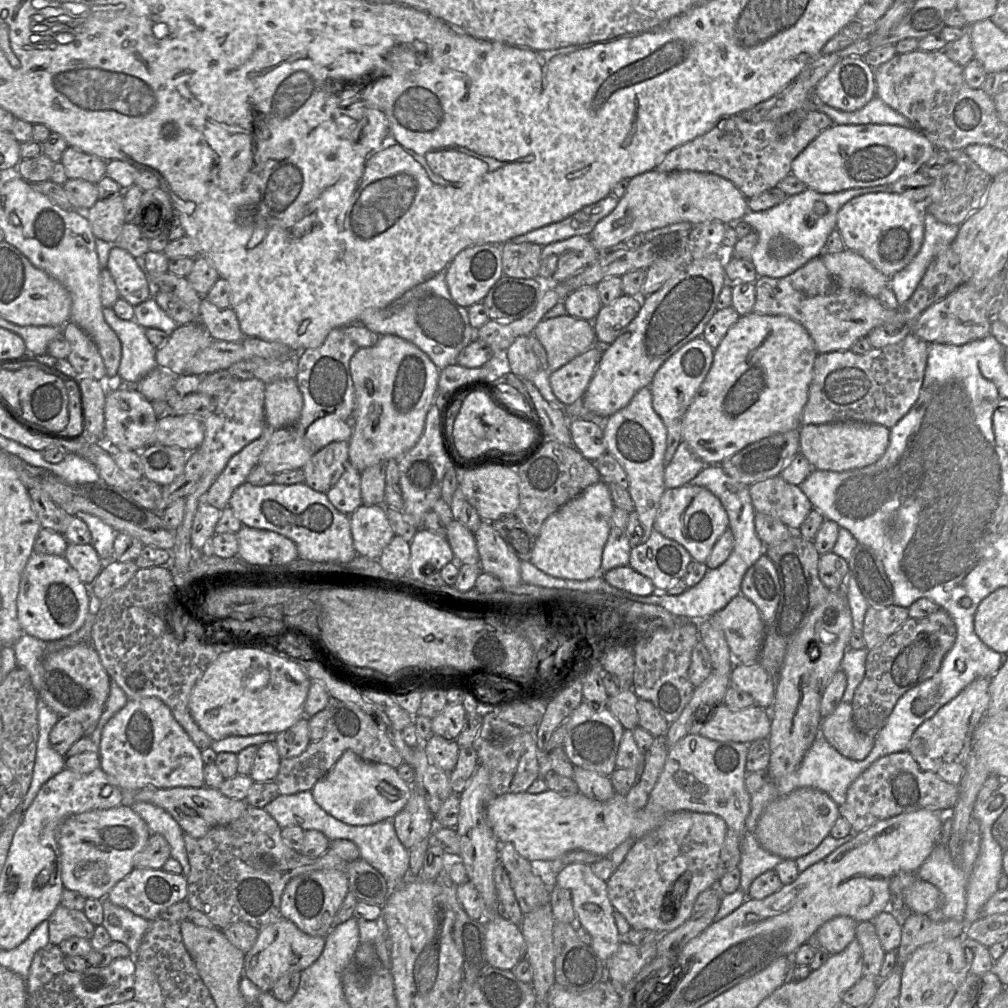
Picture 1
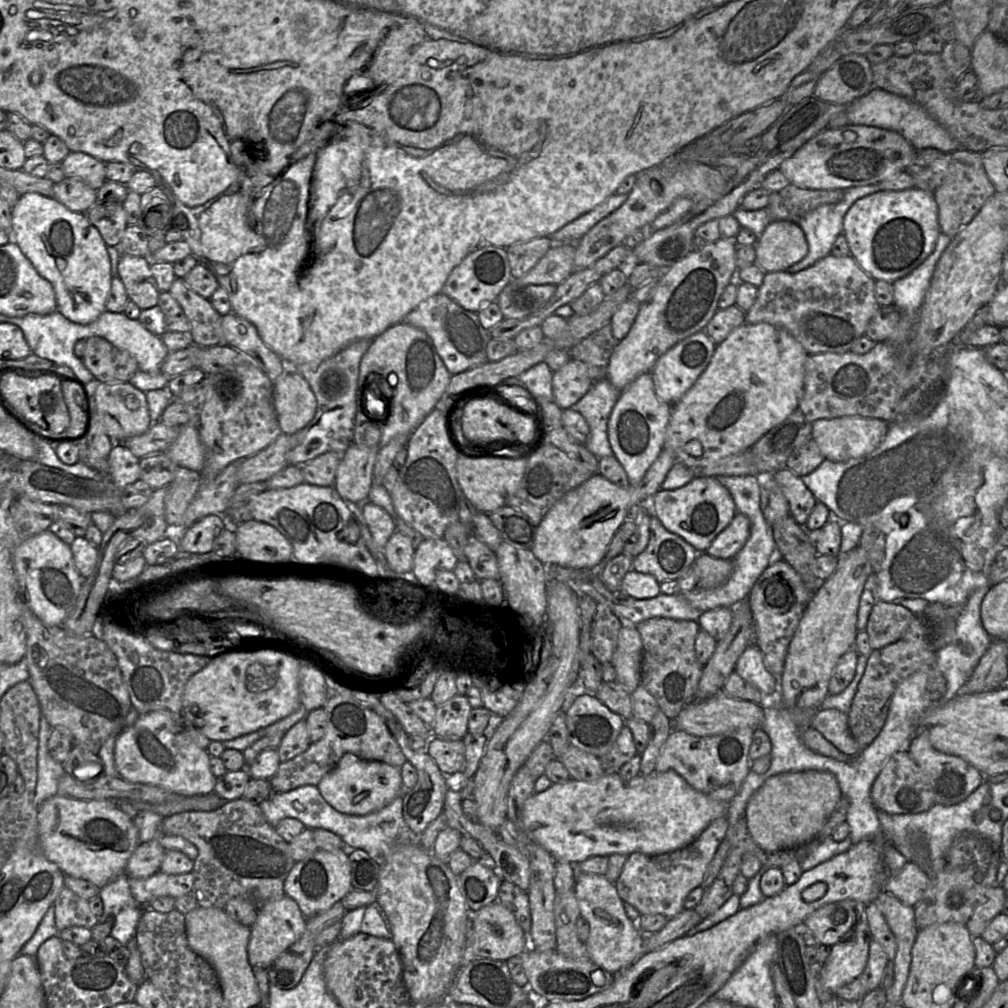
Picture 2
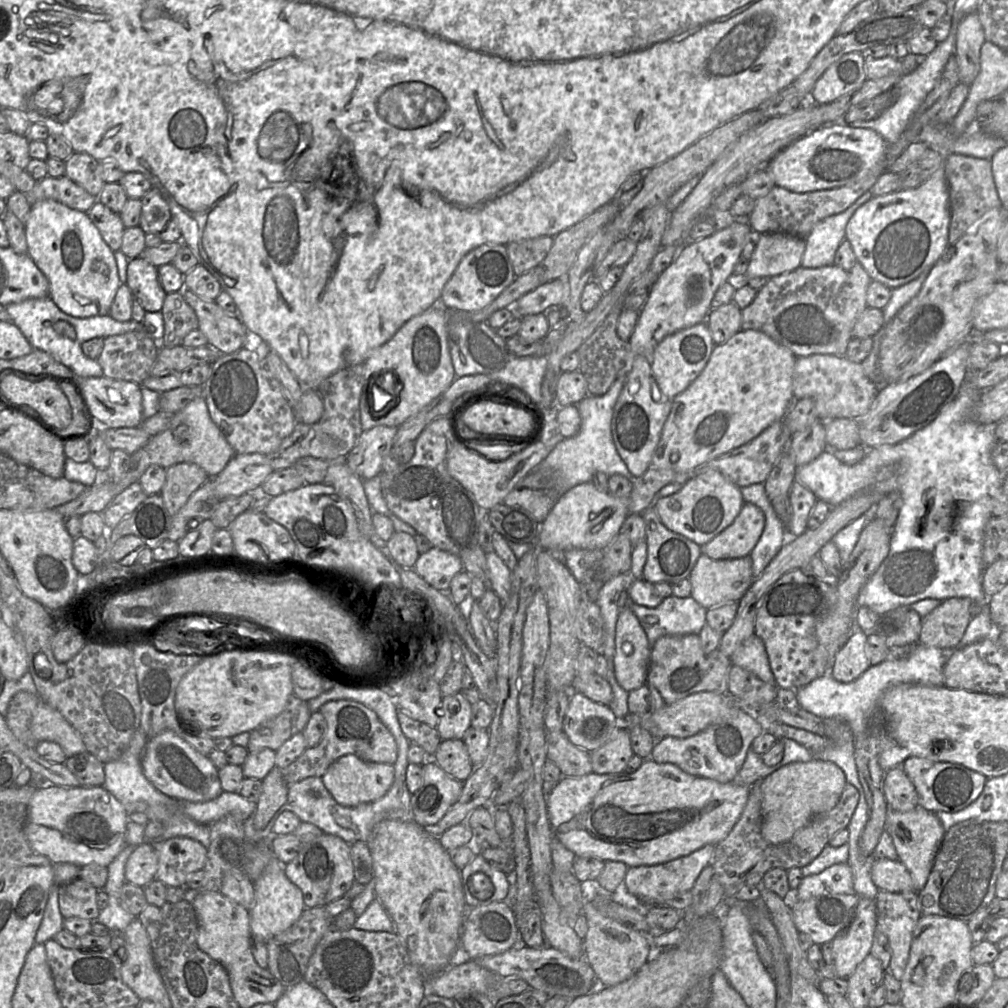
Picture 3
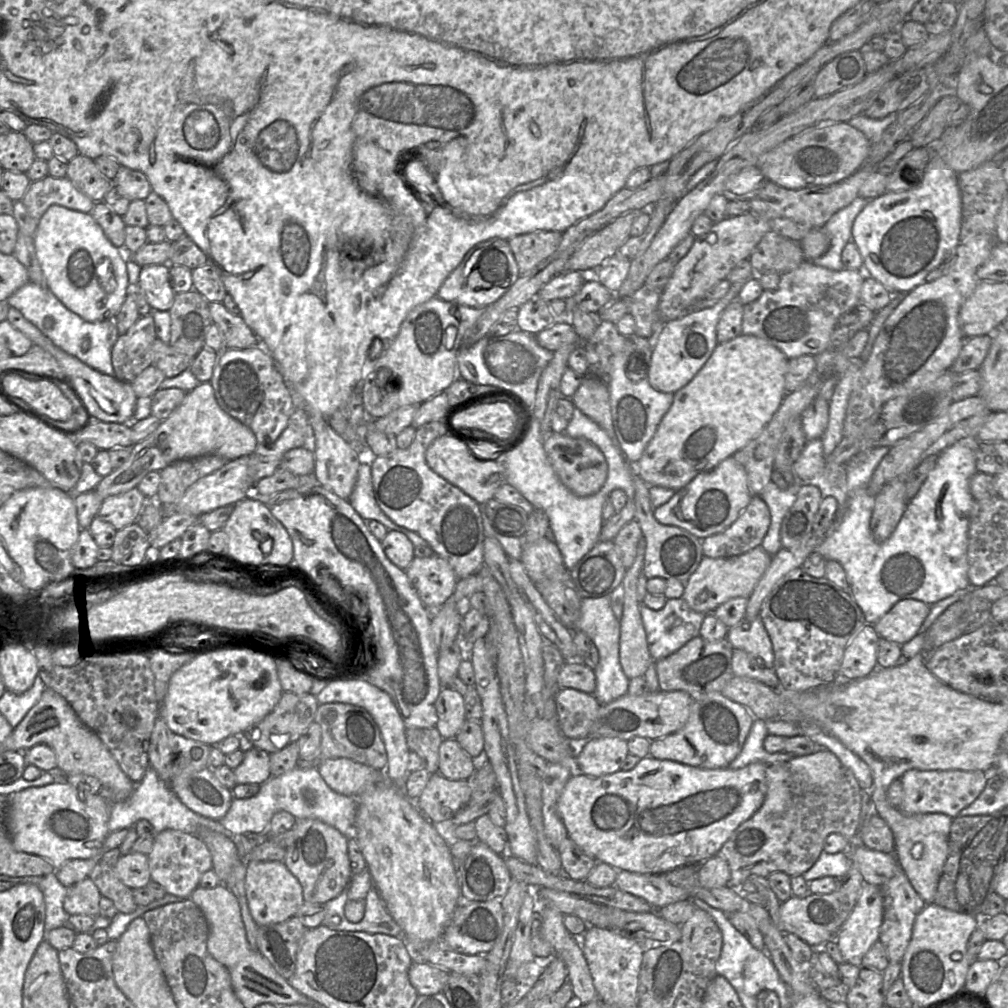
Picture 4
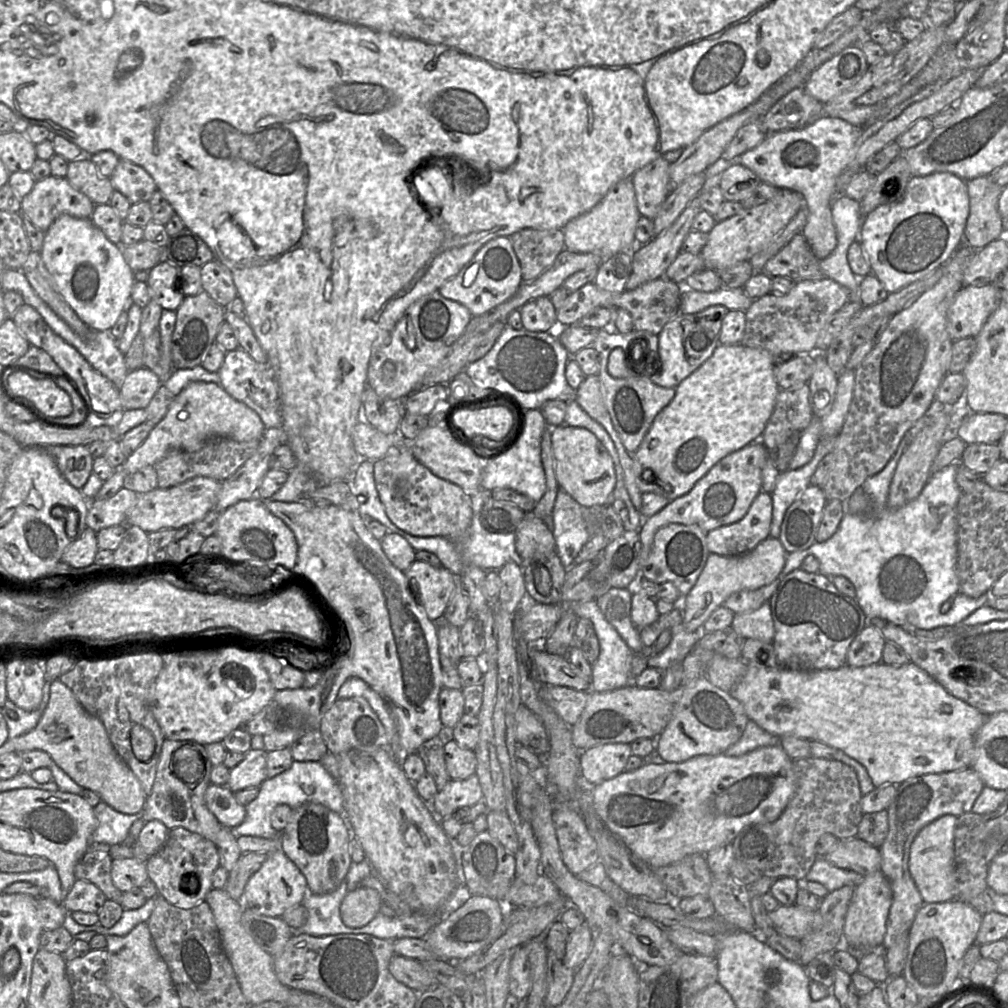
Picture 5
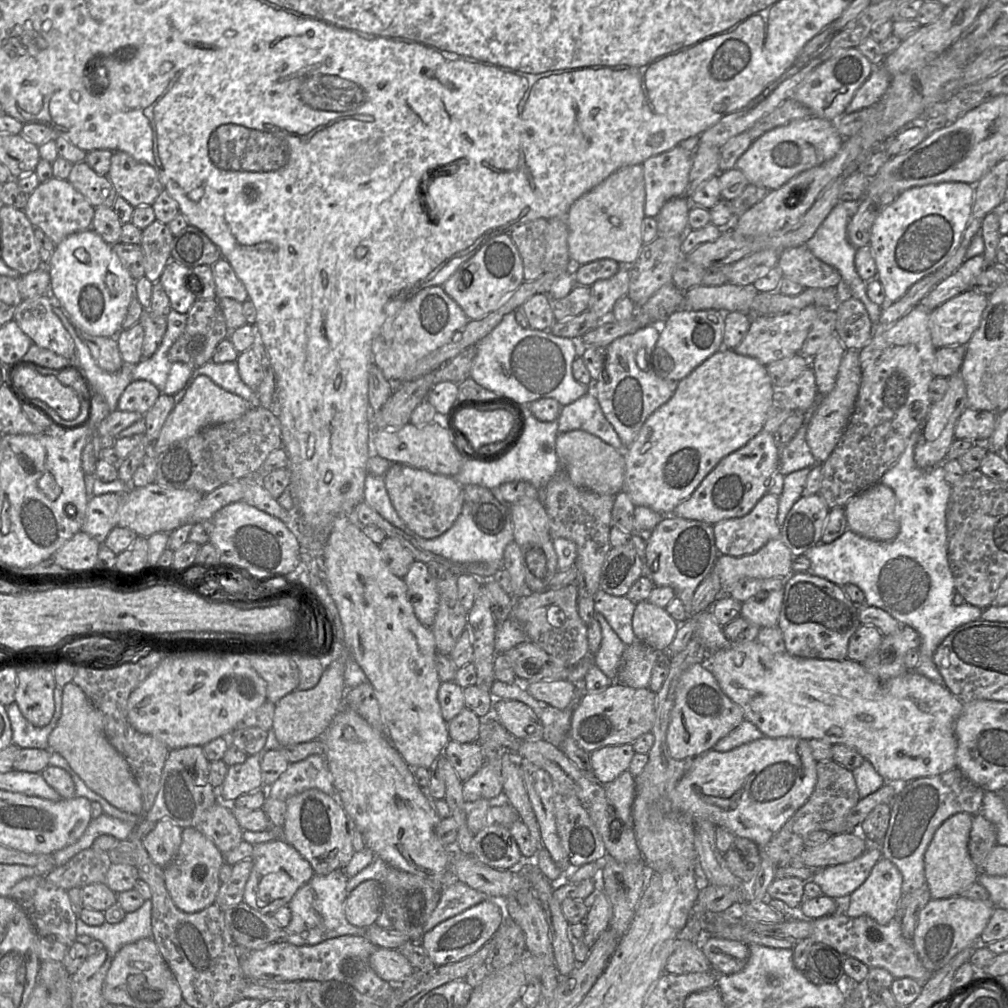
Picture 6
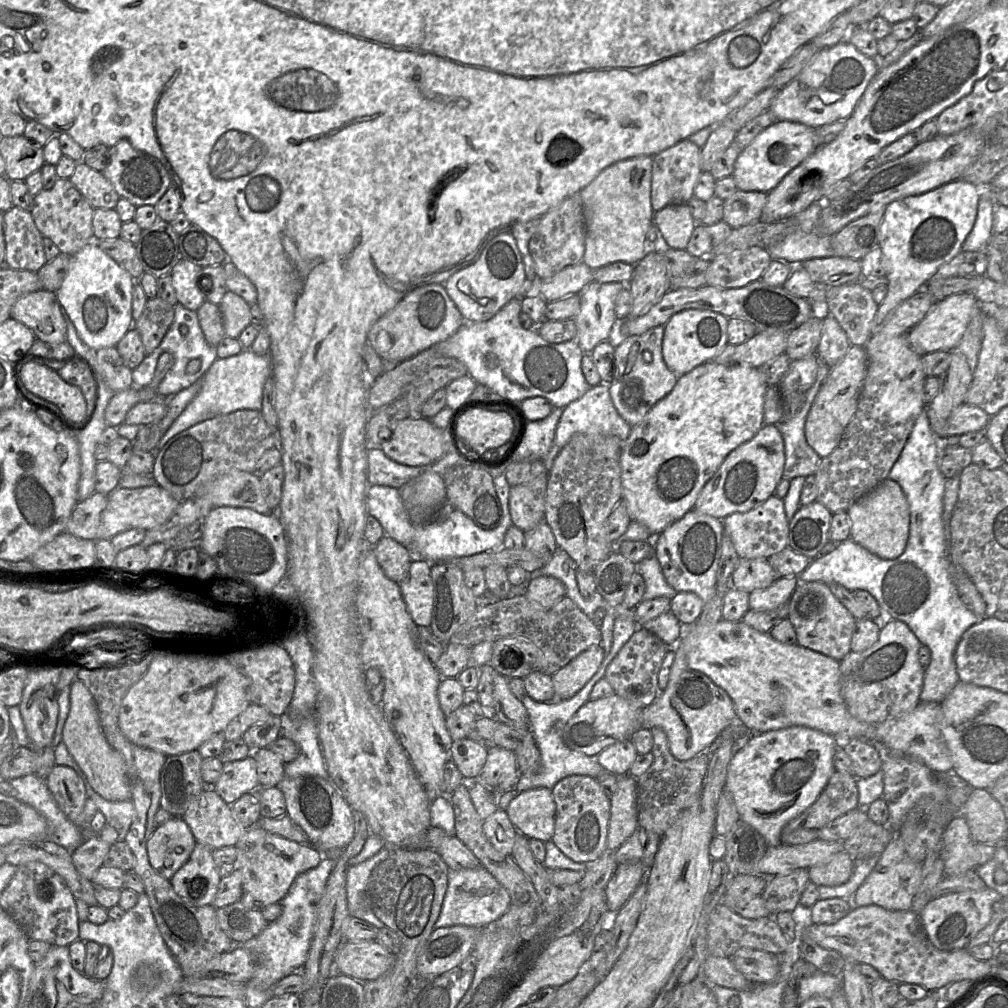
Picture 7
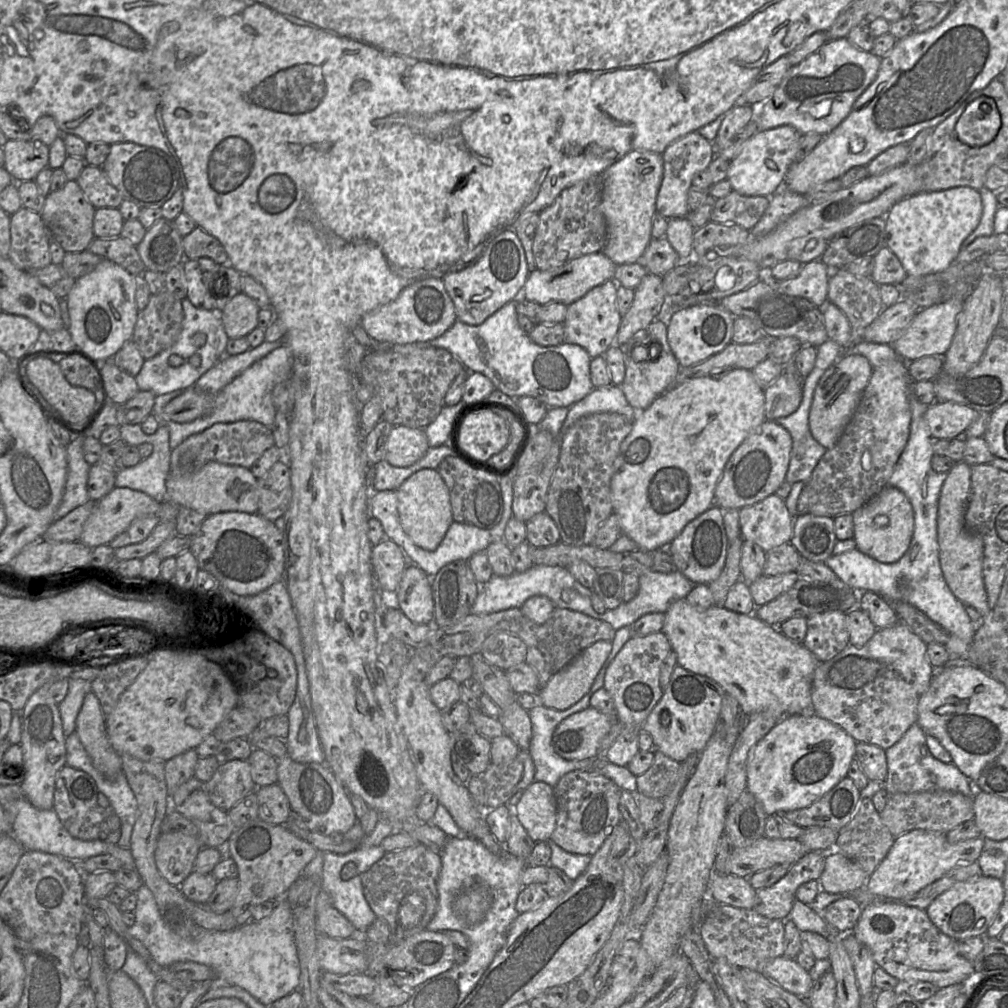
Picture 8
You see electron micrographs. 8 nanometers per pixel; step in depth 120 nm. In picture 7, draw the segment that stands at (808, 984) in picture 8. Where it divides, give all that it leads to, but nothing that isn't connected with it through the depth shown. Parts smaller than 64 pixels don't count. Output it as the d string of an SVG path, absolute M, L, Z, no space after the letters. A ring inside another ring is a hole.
M741 948L729 959L739 972L754 983L770 983L779 973L778 956L766 951Z

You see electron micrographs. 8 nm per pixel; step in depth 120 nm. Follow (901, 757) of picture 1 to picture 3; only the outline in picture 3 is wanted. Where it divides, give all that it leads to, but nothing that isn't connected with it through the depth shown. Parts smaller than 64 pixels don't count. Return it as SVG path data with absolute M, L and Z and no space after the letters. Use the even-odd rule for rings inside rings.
M902 766L891 768L884 774L882 792L892 810L908 812L920 807L916 789Z

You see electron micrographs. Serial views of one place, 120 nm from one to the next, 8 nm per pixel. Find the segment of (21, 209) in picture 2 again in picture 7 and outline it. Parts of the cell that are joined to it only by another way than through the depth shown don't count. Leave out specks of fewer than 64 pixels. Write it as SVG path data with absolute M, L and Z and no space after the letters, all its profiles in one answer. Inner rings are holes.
M92 240L71 255L67 275L56 296L86 345L93 350L116 347L134 323L132 297L135 281L138 280L105 253L97 241Z

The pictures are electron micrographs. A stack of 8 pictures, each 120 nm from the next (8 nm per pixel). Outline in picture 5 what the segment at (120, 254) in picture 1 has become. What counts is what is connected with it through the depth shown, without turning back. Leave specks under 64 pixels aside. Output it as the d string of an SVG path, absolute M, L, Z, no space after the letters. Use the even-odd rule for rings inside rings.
M161 261L148 272L147 286L150 300L155 300L163 309L176 311L186 297L182 294L181 267Z

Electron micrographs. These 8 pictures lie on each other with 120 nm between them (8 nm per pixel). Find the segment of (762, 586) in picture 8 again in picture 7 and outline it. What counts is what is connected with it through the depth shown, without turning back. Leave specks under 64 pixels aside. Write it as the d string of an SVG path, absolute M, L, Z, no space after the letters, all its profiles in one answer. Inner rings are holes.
M798 576L780 577L766 588L757 589L749 595L749 607L757 611L770 611L789 602L797 585Z

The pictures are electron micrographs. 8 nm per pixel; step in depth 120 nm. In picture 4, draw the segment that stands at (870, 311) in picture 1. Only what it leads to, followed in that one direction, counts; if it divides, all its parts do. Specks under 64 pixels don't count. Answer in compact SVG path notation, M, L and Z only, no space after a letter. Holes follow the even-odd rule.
M804 260L796 269L781 274L775 290L764 290L754 302L744 305L742 334L762 338L785 354L788 359L802 355L816 356L831 348L831 334L842 314L860 301L860 292L866 278L863 270L830 270Z

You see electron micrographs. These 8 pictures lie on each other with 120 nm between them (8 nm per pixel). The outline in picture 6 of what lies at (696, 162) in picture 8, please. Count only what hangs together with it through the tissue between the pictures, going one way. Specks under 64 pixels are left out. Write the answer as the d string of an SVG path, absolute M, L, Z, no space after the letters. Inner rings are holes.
M676 146L644 163L644 214L655 219L663 205L672 198L684 197L689 183L693 153Z

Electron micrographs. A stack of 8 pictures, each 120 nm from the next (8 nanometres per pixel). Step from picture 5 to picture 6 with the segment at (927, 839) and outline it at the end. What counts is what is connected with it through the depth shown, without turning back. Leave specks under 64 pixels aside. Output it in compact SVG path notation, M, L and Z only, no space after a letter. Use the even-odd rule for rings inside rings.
M964 812L954 814L935 831L924 854L924 874L931 899L958 896L961 891L977 882L979 872L968 851L972 817Z

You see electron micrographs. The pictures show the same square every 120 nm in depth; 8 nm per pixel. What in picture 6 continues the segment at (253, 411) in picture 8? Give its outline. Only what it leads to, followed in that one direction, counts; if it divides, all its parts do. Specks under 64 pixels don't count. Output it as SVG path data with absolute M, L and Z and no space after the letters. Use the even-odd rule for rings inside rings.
M211 360L201 367L195 368L185 386L173 395L174 406L181 401L194 379L199 375L207 376L216 385L247 400L252 406L260 406L256 391L242 381L236 361L214 363Z

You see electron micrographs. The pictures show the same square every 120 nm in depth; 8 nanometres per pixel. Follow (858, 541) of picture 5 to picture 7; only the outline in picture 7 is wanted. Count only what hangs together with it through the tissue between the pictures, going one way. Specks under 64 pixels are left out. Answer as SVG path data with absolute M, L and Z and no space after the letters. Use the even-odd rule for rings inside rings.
M925 409L917 418L887 478L900 485L910 510L908 540L905 550L898 558L879 558L848 538L840 542L832 552L820 554L813 559L798 575L800 582L837 583L849 591L868 591L887 618L904 622L921 645L927 646L931 652L930 663L924 670L920 700L938 703L949 695L959 681L955 650L961 636L981 619L964 607L951 576L948 529L943 521L943 497L947 479L939 469L941 451L942 442L933 433Z

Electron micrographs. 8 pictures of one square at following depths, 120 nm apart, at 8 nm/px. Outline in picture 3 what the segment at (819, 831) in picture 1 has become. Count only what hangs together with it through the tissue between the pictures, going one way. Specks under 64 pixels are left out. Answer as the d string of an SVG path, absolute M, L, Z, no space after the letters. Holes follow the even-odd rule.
M823 760L792 762L766 776L761 784L761 835L770 844L788 841L815 816L828 812L838 802L846 784L844 772Z

